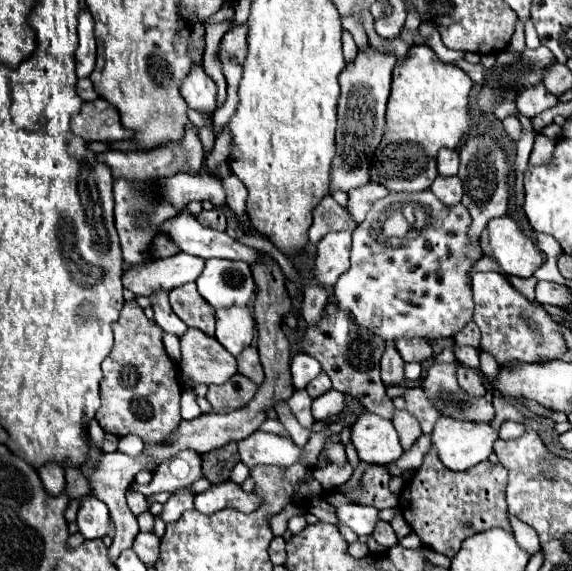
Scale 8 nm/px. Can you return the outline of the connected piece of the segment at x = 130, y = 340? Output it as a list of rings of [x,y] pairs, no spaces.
[[[129,300],[123,304],[119,320],[113,322],[113,338],[113,348],[103,360],[101,408],[95,418],[109,434],[137,434],[145,446],[159,444],[167,440],[181,422],[181,386],[177,382],[177,366],[169,360],[163,346],[163,330],[143,314],[143,308],[135,300]]]

